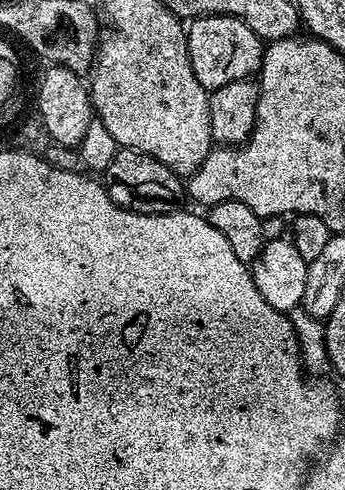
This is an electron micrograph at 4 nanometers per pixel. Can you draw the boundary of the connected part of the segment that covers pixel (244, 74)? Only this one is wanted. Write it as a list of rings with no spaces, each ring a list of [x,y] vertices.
[[[198,17],[187,26],[186,32],[190,67],[194,67],[194,75],[198,75],[198,83],[204,89],[226,87],[226,83],[246,81],[259,74],[265,46],[260,36],[236,17]]]

